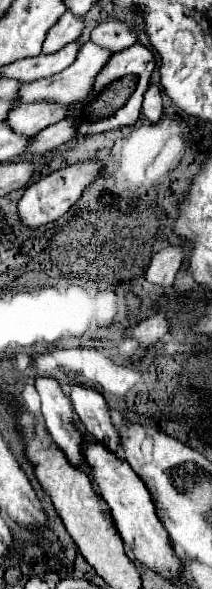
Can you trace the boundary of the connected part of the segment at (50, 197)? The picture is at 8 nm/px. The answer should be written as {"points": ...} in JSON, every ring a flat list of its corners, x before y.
{"points":[[88,159,88,161,80,161,74,165,62,167,46,177,40,177,36,183,32,183,26,189,24,197,18,203,18,215,20,215,22,223,28,227,40,227,40,225,56,221,82,197,82,193,96,181,96,177,100,173,102,173,102,163,96,159]]}

